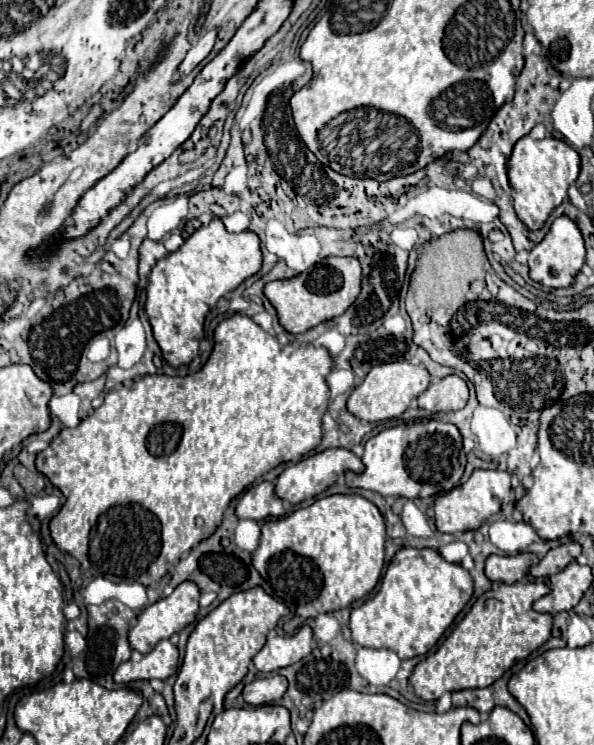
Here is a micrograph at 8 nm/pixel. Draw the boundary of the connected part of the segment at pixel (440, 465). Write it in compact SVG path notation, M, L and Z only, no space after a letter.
M416 420L410 424L400 424L394 428L386 428L372 436L364 444L364 456L362 462L366 470L362 474L346 474L346 484L350 488L366 488L372 492L378 492L380 496L404 496L404 498L428 498L438 496L448 490L452 490L464 472L466 456L462 452L462 436L454 424L444 424L440 420Z

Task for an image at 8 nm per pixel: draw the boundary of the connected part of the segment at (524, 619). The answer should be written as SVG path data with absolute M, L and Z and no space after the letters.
M516 582L502 584L502 588L488 590L480 596L466 616L458 622L458 628L444 640L444 644L416 664L410 684L418 698L438 700L444 692L456 692L466 688L486 688L496 682L514 662L524 660L538 650L552 630L552 616L532 610L534 600L546 596L550 588L540 582Z

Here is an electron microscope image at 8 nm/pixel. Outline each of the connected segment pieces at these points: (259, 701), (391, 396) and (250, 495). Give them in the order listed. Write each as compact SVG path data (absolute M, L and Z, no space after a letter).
M268 676L268 678L258 678L250 684L244 686L242 698L252 704L252 706L264 706L280 700L288 688L288 682L284 676Z
M410 362L380 364L380 366L374 366L366 374L364 382L352 390L346 408L350 414L354 414L356 418L366 420L366 422L394 418L394 416L400 416L410 406L412 398L422 394L428 388L428 384L430 384L430 374L422 364L418 364L418 366L412 366Z
M260 482L258 486L248 488L238 504L236 504L236 516L240 520L266 520L266 518L280 518L284 516L282 500L274 494L272 482Z

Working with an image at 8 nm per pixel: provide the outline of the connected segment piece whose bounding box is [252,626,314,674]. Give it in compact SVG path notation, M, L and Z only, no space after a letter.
M302 626L292 636L278 636L274 630L268 634L264 648L254 656L254 666L258 672L270 674L286 668L312 652L312 628Z

